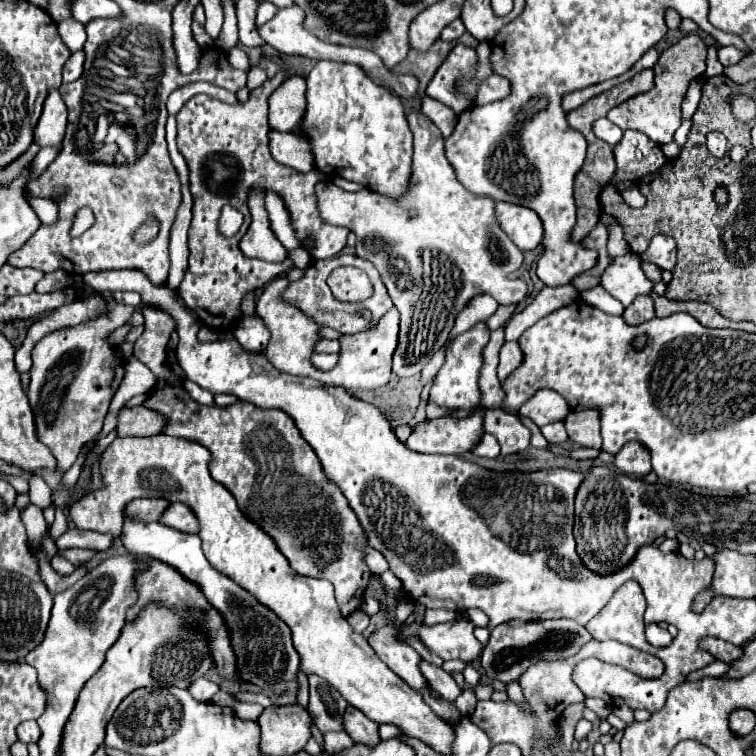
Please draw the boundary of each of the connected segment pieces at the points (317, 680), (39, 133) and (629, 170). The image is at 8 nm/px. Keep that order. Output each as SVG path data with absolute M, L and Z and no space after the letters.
M309 677L309 715L321 733L343 731L343 713L347 701L321 677Z
M57 89L49 91L49 97L43 105L43 115L35 127L33 141L39 147L61 147L63 133L67 125L67 109Z
M623 131L621 141L613 147L617 171L613 181L639 181L643 175L657 171L665 163L665 155L657 143L639 131Z

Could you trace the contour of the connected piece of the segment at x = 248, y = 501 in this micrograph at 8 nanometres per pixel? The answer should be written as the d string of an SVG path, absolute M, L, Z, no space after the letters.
M145 307L141 313L145 317L145 331L135 341L133 353L139 361L143 361L153 371L157 379L151 389L151 395L143 401L143 407L149 407L165 415L167 425L161 431L163 435L185 437L189 441L201 443L203 447L211 451L209 471L213 479L225 485L235 495L241 511L275 539L279 551L287 557L293 571L297 571L299 575L327 579L333 583L339 609L343 617L349 617L353 611L361 607L367 579L371 575L367 565L363 563L365 537L357 517L349 509L347 499L343 497L339 487L329 483L327 477L323 475L321 463L315 451L311 449L311 445L301 437L293 419L281 409L261 409L249 401L239 401L231 407L205 407L193 401L183 387L183 377L175 375L171 367L167 365L167 341L169 341L169 335L173 333L173 319L167 313L151 309L151 307Z

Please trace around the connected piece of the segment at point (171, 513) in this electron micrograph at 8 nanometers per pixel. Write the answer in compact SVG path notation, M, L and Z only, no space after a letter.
M171 503L165 515L161 515L159 523L165 523L167 527L179 529L183 533L197 533L197 519L189 511L189 507L183 503Z

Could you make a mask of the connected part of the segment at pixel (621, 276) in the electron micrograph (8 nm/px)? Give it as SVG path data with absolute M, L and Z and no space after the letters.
M627 253L623 257L615 257L601 275L601 287L619 299L625 307L635 299L635 295L647 295L653 287L653 283L641 271L639 263L639 255Z

